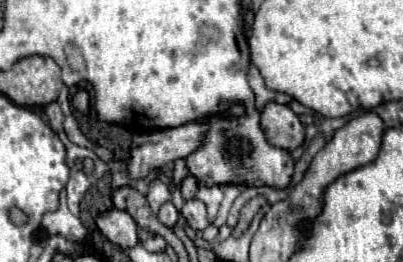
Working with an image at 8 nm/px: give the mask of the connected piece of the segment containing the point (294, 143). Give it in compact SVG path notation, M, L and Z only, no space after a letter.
M269 102L260 113L260 124L267 142L277 148L295 150L305 140L303 124L288 105Z

